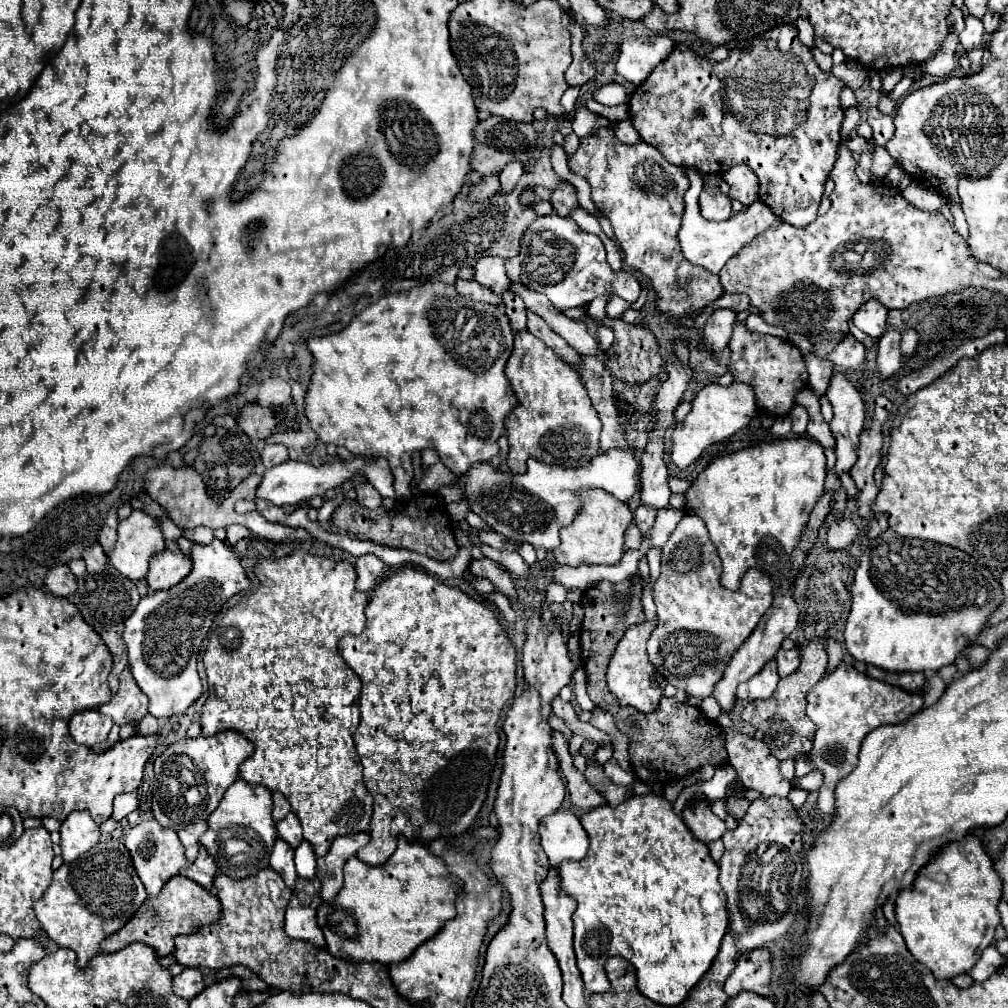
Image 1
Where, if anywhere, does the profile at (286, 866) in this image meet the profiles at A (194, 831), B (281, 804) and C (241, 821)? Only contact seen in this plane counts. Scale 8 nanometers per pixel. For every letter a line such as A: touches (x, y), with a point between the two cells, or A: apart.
A: apart
B: apart
C: touches (271, 851)

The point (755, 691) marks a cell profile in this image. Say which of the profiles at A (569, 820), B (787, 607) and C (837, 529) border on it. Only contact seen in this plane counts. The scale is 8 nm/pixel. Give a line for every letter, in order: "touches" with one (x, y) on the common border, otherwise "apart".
A: apart
B: touches (751, 677)
C: apart

